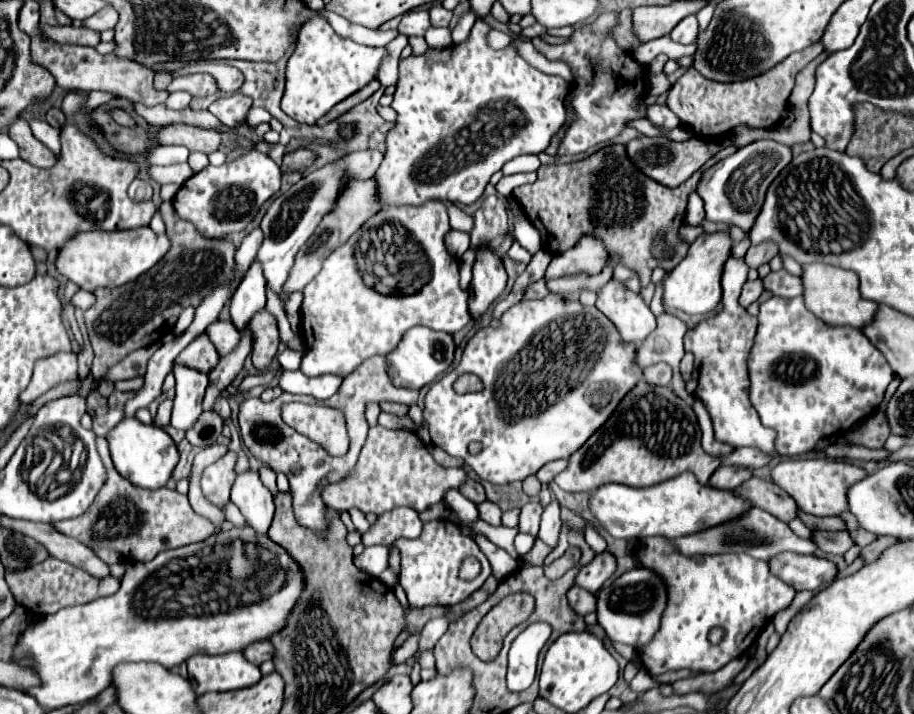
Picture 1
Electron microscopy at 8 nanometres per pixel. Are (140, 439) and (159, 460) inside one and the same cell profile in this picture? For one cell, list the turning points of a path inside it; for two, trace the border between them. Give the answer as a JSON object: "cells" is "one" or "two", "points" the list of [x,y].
{"cells":"one","points":[[149,449]]}

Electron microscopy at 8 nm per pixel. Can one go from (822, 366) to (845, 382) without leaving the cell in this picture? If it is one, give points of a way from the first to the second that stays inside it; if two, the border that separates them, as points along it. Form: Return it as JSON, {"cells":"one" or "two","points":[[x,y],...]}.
{"cells":"one","points":[[830,381]]}

